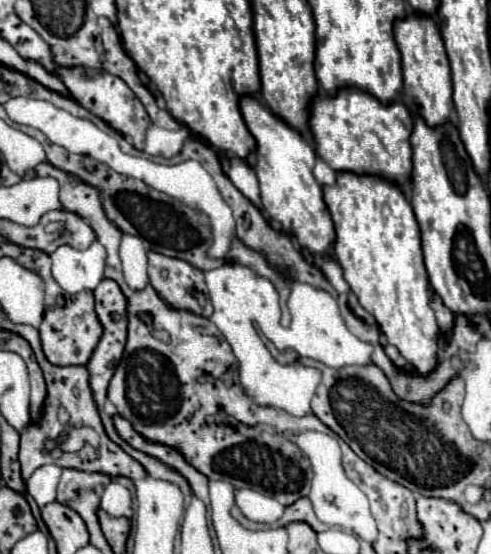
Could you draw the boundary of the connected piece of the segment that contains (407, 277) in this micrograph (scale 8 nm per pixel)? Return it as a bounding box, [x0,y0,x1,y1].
[323,173,441,377]

